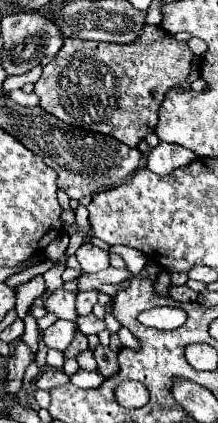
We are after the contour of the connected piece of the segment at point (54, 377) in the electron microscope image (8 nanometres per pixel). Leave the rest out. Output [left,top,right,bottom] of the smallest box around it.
[35,369,69,389]

